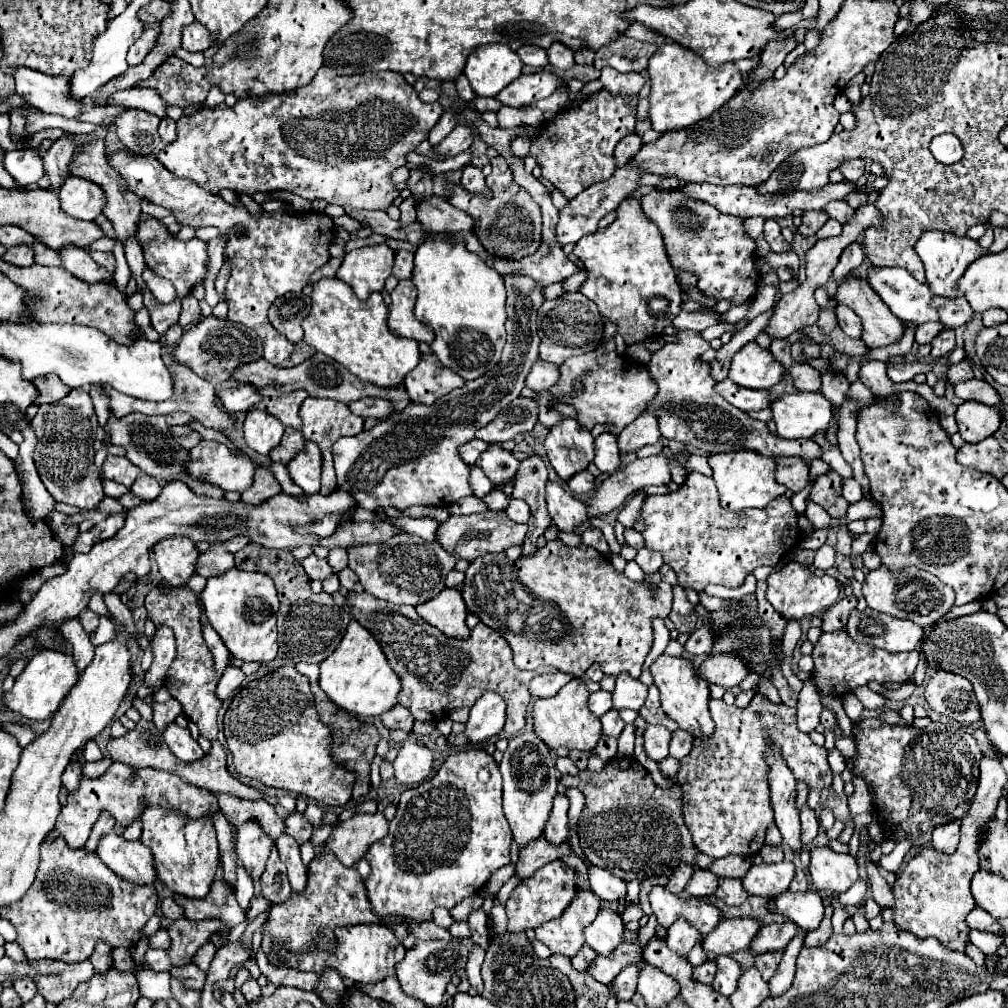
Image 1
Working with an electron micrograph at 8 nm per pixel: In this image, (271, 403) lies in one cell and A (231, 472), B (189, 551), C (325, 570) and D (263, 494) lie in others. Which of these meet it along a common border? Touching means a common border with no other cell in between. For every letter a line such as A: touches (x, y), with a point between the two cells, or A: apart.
A: apart
B: apart
C: apart
D: apart

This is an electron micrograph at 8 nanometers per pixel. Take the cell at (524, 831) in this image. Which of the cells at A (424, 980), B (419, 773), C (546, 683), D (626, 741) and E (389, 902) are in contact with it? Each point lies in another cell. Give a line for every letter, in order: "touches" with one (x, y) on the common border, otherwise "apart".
A: apart
B: apart
C: apart
D: apart
E: touches (501, 802)

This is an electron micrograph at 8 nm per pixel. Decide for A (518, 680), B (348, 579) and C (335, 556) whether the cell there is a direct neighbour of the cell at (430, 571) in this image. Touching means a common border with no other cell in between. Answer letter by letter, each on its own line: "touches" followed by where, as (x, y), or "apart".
A: touches (388, 600)
B: touches (357, 577)
C: touches (347, 558)

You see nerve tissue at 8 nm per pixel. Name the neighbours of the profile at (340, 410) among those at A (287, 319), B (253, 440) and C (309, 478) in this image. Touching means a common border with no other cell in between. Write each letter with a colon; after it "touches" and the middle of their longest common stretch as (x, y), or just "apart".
A: apart
B: apart
C: touches (321, 460)

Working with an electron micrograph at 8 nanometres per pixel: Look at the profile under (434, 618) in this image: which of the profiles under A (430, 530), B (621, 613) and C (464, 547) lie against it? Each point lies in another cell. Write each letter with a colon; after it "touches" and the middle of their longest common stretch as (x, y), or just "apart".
A: apart
B: touches (464, 601)
C: apart

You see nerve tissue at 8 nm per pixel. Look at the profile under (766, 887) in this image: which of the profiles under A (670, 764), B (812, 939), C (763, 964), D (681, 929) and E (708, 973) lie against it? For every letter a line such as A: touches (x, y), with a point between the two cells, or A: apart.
A: apart
B: apart
C: apart
D: apart
E: apart

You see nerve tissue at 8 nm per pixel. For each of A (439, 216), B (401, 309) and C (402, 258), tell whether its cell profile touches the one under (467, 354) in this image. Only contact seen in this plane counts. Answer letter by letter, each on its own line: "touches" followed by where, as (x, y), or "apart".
A: touches (442, 232)
B: touches (414, 312)
C: touches (413, 265)

